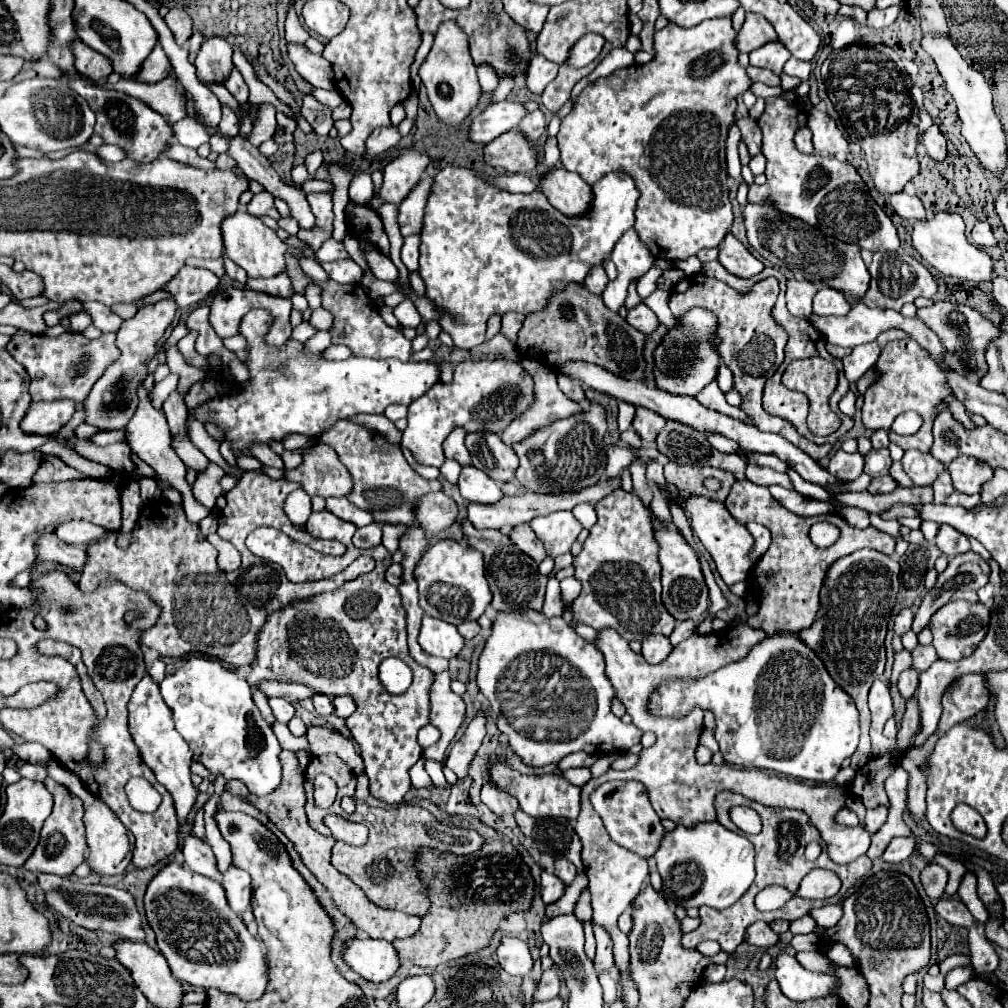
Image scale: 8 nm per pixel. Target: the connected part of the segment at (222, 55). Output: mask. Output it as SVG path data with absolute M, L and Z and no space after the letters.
M219 36L207 38L193 62L201 84L205 84L205 86L225 84L227 76L231 74L231 68L235 68L231 58L233 58L231 44L227 44Z

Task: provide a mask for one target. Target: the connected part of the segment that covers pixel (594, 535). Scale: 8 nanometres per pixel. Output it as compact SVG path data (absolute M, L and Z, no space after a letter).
M617 488L617 490L613 490L609 496L605 496L603 500L599 500L597 504L595 504L595 512L597 512L597 524L591 528L591 534L589 534L589 538L587 538L587 542L585 542L585 546L583 546L583 550L577 554L577 558L573 560L573 566L575 566L575 578L583 584L583 590L581 590L581 594L579 594L579 598L573 602L573 606L571 606L571 616L573 616L573 620L577 620L577 622L583 622L583 624L587 624L587 626L591 626L591 628L595 628L595 630L601 630L601 628L605 628L605 626L611 626L611 628L615 628L625 640L645 640L649 634L655 634L655 632L659 632L659 634L663 634L663 636L669 636L671 632L673 632L673 628L675 628L675 618L665 610L665 606L663 606L663 602L661 602L661 564L659 564L659 544L657 544L657 540L655 540L655 530L653 530L653 518L651 518L651 510L639 500L639 496L635 496L635 494L631 494L631 492L625 492L625 490L621 490L621 488Z

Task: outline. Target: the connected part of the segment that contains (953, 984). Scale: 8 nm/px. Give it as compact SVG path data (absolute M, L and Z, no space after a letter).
M957 966L957 968L953 968L953 970L947 972L947 976L945 976L945 988L955 990L957 986L965 984L971 978L973 978L973 970L969 966Z

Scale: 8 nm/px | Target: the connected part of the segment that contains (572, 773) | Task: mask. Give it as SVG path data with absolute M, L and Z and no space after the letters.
M571 768L571 770L561 772L561 776L563 776L565 780L569 780L571 784L575 784L575 786L581 786L581 784L585 784L585 782L591 780L589 768Z

